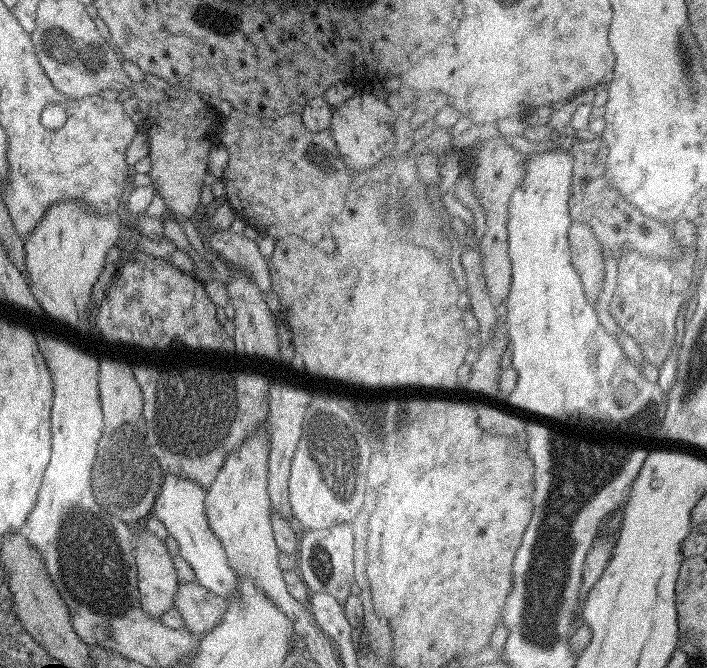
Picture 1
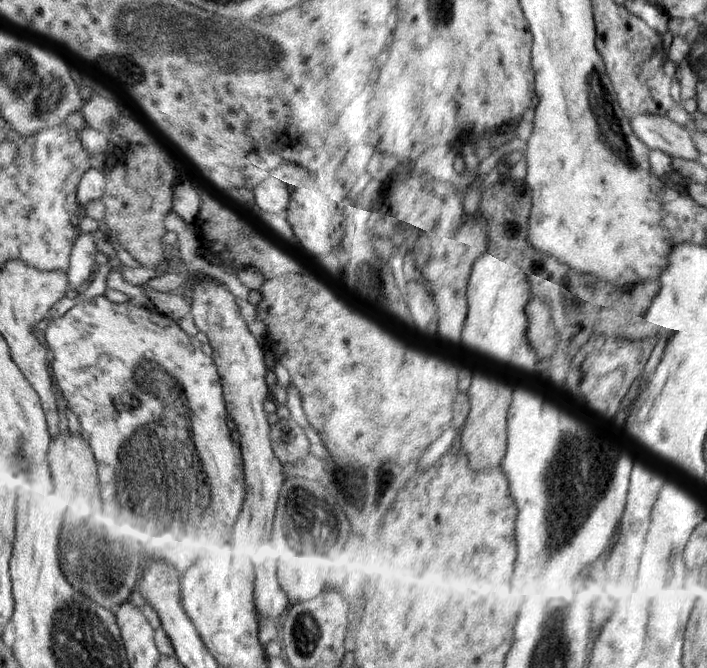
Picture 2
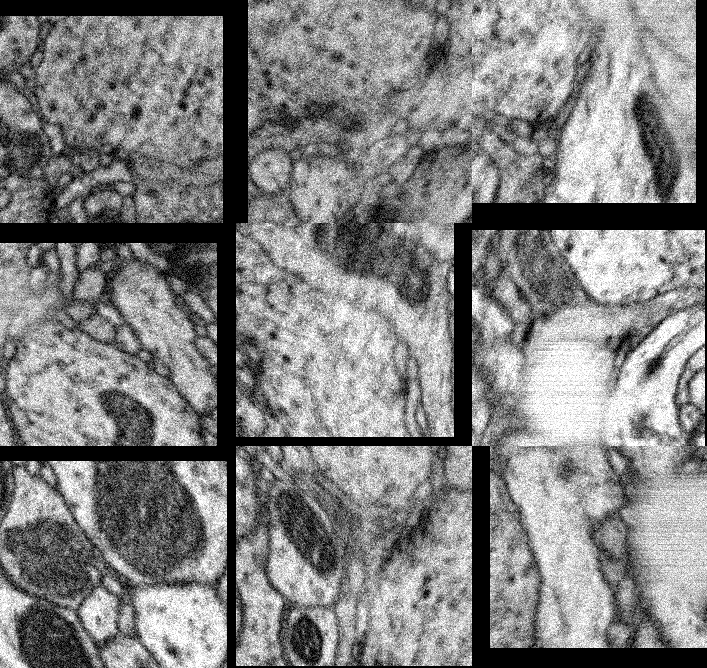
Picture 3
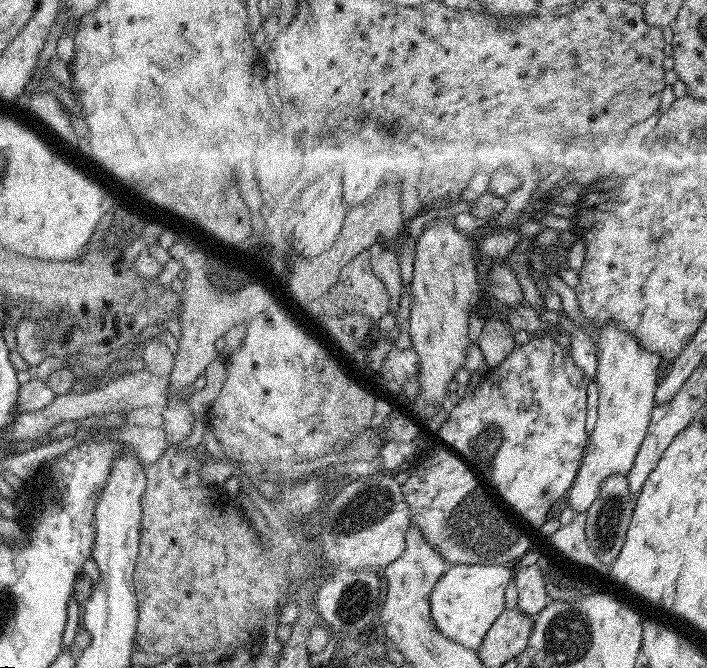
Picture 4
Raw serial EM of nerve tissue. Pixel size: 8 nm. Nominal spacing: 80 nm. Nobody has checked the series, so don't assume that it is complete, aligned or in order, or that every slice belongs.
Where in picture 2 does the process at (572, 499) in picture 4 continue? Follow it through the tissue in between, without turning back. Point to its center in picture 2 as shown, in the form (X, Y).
(16, 302)

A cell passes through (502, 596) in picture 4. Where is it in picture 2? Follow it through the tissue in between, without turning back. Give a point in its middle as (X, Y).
(220, 595)

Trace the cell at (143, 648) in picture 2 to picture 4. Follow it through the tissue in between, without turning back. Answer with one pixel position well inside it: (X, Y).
(533, 597)

